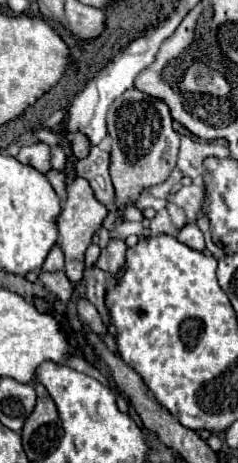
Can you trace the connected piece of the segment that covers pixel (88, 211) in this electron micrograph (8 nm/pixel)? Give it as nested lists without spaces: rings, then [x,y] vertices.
[[[77,177],[71,185],[67,185],[67,199],[65,199],[63,209],[61,209],[59,217],[55,219],[55,223],[57,223],[57,231],[59,231],[59,247],[65,255],[65,275],[69,277],[69,281],[81,283],[83,271],[85,271],[83,255],[91,243],[93,233],[101,227],[107,213],[109,211],[95,199],[95,195],[93,195],[93,191],[85,179]]]

